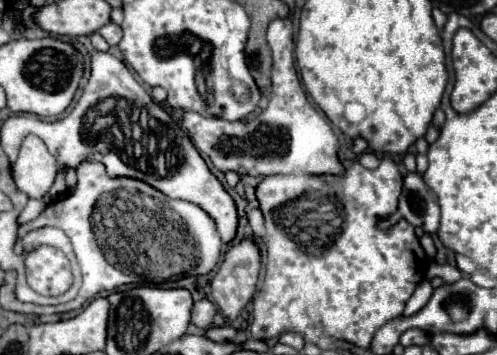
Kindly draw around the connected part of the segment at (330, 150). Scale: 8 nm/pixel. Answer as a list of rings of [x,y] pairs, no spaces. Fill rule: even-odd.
[[[276,18],[268,26],[268,44],[272,48],[274,56],[274,66],[272,66],[272,96],[270,104],[264,112],[254,116],[248,122],[228,122],[222,118],[206,118],[202,114],[186,112],[182,126],[186,134],[192,138],[194,146],[198,148],[200,154],[208,156],[212,164],[222,170],[234,170],[240,176],[250,174],[250,176],[270,176],[270,174],[296,174],[296,172],[308,172],[308,174],[342,174],[344,166],[338,160],[338,138],[332,132],[332,126],[328,118],[316,110],[316,106],[308,100],[296,68],[294,68],[294,34],[292,34],[292,22],[288,18]]]

